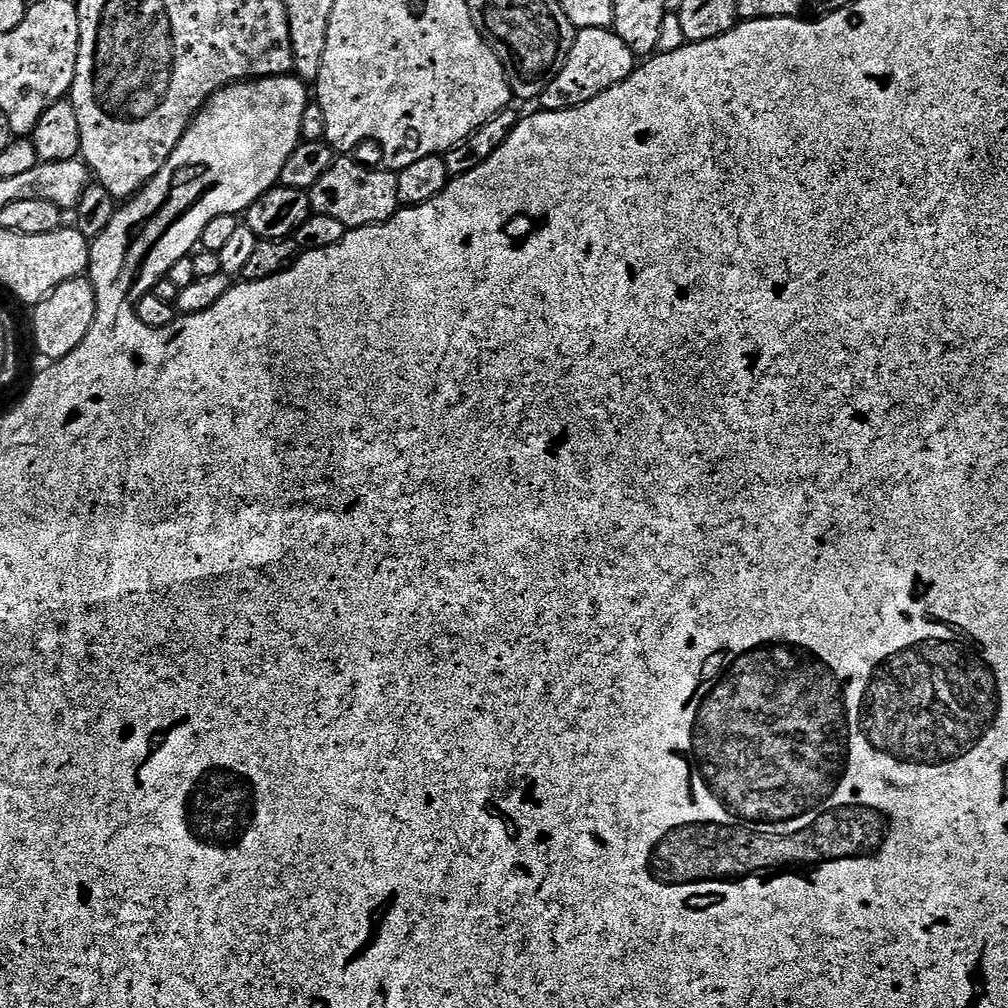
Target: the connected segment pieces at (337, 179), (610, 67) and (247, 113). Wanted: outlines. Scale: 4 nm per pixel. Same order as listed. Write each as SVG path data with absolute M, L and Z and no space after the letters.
M352 158L333 159L332 165L308 192L313 213L342 222L345 230L381 224L389 220L402 205L398 198L396 172L380 168L367 168Z
M612 28L579 29L562 70L558 70L556 77L538 98L539 107L546 112L565 112L568 108L577 108L580 104L590 102L598 94L610 90L618 82L630 78L637 67L638 57Z
M292 74L266 76L219 88L203 109L193 116L186 134L160 173L135 196L121 203L106 228L91 241L87 275L94 290L104 298L139 298L149 295L152 287L167 277L170 266L174 266L178 258L189 255L199 245L202 230L206 230L211 220L219 216L247 213L257 198L277 187L282 166L286 166L286 158L290 158L302 140L300 127L304 124L308 96L310 100L309 89L308 92L306 89L305 82Z

